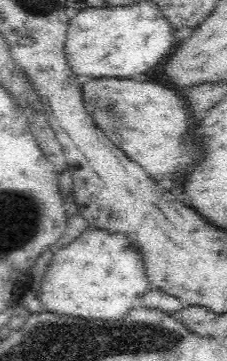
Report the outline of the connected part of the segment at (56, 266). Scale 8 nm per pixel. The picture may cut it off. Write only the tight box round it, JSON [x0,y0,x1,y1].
[39,226,149,320]

